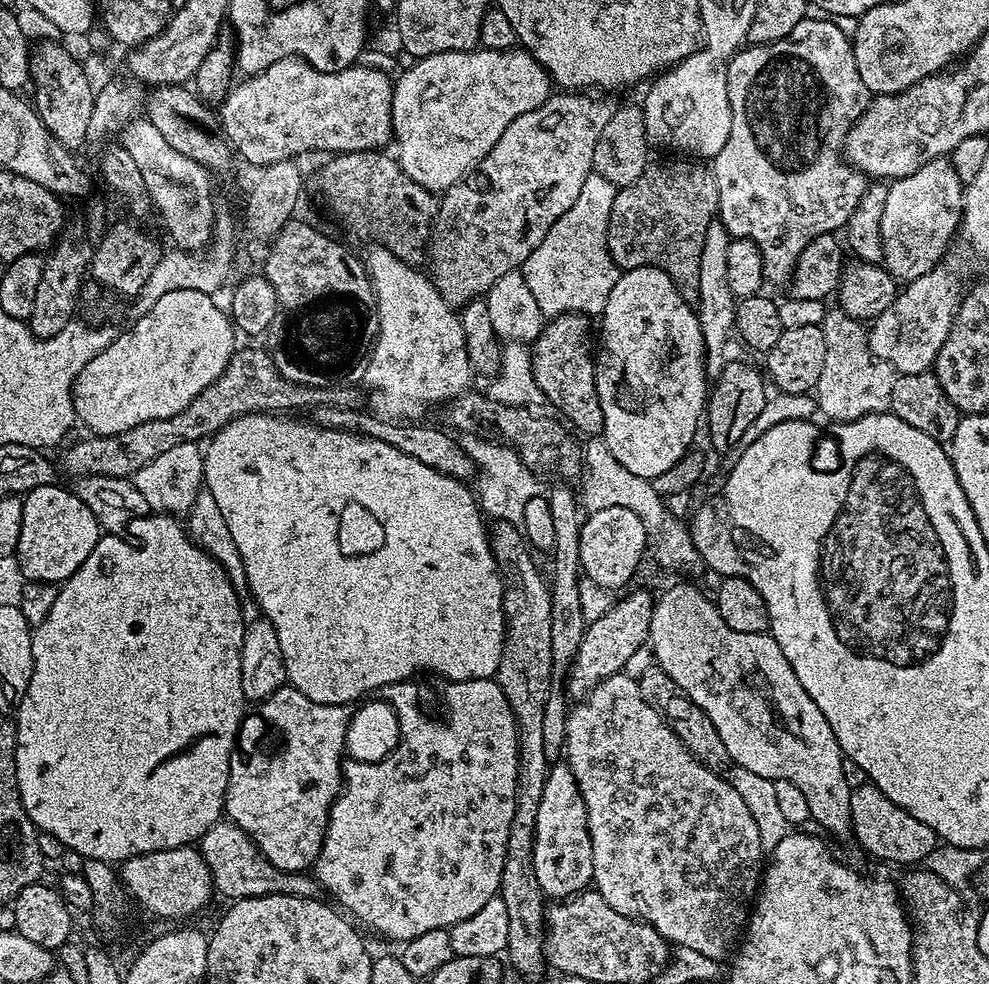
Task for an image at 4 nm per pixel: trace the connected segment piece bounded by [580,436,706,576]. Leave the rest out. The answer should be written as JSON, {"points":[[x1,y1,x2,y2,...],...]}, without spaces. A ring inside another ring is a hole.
{"points":[[591,437,583,447,584,467,582,469,582,490,580,489,581,505,588,512,604,510,607,506,623,506,628,510,634,510,642,521,643,529,649,538,649,547,657,564,666,570,678,570,680,572,691,572,698,576,706,570,706,565,697,548,693,544,691,531,682,521,678,520,666,506,667,502,663,495,653,488,651,480,646,480,626,470,610,454,610,448,606,446,603,437]]}

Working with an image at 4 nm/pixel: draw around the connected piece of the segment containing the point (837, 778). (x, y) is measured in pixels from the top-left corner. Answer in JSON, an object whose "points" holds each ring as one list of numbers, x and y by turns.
{"points":[[676,584,655,601,651,648,656,655,655,663,670,674,680,689,708,715,710,722,714,722,714,728,726,745,729,761,735,767,754,770,754,774,762,774,762,778,767,780,794,782,806,797,815,823,820,823,832,836,847,837,851,833,850,798,853,788,846,782,846,774,842,774,842,762,846,757,834,738,834,730,830,730,830,722,826,722,814,698,802,690,798,674,794,674,786,654,782,654,782,646,778,646,771,634,742,634,730,630,709,597,707,600,692,584]]}

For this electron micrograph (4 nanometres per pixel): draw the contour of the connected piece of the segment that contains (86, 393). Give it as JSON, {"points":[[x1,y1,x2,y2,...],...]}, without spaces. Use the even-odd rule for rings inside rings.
{"points":[[170,290,170,294,162,294,146,314,136,316,132,328,126,329,121,336,120,333,113,335,110,346,86,364,72,388,77,421,81,425,84,423,89,433,109,436,122,434,122,430,130,430,130,426,142,426,142,422,170,418,170,414,178,414,178,410,186,410,206,386,224,373,237,347,237,333,229,313,225,309,223,312,212,300,215,299,207,292]]}

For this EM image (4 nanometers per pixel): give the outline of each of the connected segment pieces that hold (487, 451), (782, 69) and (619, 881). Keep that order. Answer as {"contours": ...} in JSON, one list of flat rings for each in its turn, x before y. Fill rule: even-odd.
{"contours":[[[468,434,463,437,462,447,478,469,478,480,480,476,478,503,483,515,495,520,505,520,517,526,523,525,522,510,526,510,526,502,530,502,530,498,541,495,541,477,533,474,520,461,520,456,514,449,509,448,503,442,497,442,492,438,481,438,476,434]],[[806,18,802,22,798,22,798,26,794,26,794,30,790,30,788,39,779,40,773,44,753,44,751,46,745,46,740,49,739,52,733,56,730,63,728,63,728,81,726,82,726,90,728,91,728,97,730,98,730,110,732,111,732,121,730,122,730,138,726,138,726,146,722,146,722,150,718,153,714,159,711,161,710,167,714,178,718,182,718,202,720,207,718,209,719,221,724,225,724,229,728,232,728,235,738,239,738,240,753,240,758,246,758,250,762,254,764,259,764,279,769,285,771,284,784,284,787,285,792,279,792,271,795,270,797,262,800,261,800,255,806,246,810,246,810,242,814,242,814,238,818,238,822,234,831,232,833,234,839,233,847,225,848,219,854,210,858,210,858,202,862,202,862,194,866,194,868,185,870,183,869,177,865,176,863,172,857,172,855,170,850,170,849,165,844,159,844,143,848,137,848,132,854,127,858,122,858,118,862,113,864,113,870,103,870,93,866,85,862,82,861,76,858,75,858,62,854,62,854,50,852,49,851,39,842,32,834,24,830,18,820,18,824,20,812,20,813,18]],[[627,671,615,672,610,678,593,686,591,692,569,711,566,722,563,755,574,774,576,785,582,794,582,802,586,806,590,846,594,854,592,884,601,898,614,910,618,910,618,914,629,916,631,920,643,920,651,928,658,930,658,934,662,934,662,938,668,941,669,945,681,944,688,952,697,951,706,958,723,962,728,955,728,959,733,955,734,949,742,939,766,867,762,838,758,838,758,822,754,822,750,806,746,806,742,794,734,790,731,779,724,777,723,780,719,771,708,768,690,752,678,738,678,734,674,734,663,714,654,706,650,706,646,698,642,698,639,679,635,675,628,675]]]}

